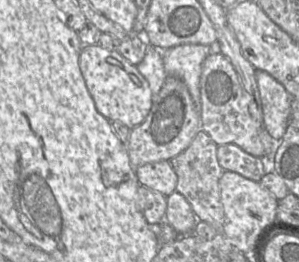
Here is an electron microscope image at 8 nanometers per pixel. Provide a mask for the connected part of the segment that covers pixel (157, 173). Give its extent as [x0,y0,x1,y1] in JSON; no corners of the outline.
[135,161,177,196]

